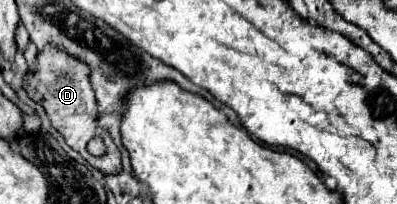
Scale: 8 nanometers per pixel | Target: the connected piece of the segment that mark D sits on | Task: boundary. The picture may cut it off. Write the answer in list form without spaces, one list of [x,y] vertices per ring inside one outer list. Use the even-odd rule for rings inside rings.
[[[46,46],[38,56],[36,56],[36,64],[34,66],[28,66],[26,70],[26,76],[24,76],[24,90],[28,92],[28,96],[38,102],[52,126],[64,136],[66,144],[70,148],[74,148],[76,152],[80,152],[86,162],[90,166],[94,166],[96,170],[104,172],[104,174],[118,174],[122,172],[122,156],[120,156],[120,150],[118,146],[112,142],[108,130],[104,130],[100,124],[98,124],[98,106],[96,106],[96,98],[94,98],[94,90],[90,86],[90,68],[86,68],[78,58],[66,54],[64,50],[56,48],[56,46]],[[92,136],[104,136],[104,142],[108,146],[108,154],[102,156],[102,158],[94,158],[88,154],[86,150],[86,144],[88,140],[92,140]]]

